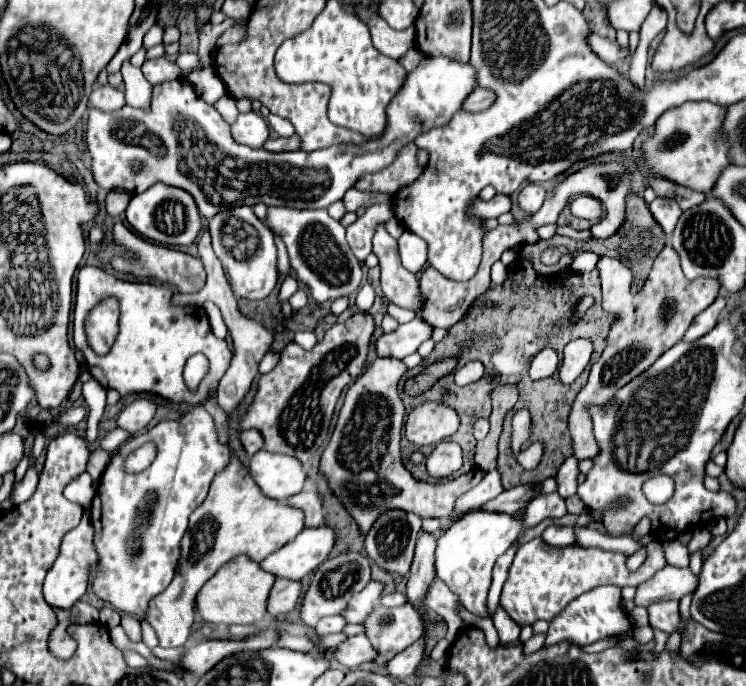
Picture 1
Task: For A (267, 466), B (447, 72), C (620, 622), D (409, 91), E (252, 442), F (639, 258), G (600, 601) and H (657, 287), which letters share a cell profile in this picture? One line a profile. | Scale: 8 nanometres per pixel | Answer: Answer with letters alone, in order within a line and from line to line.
A
B D
C G
E
F
H

